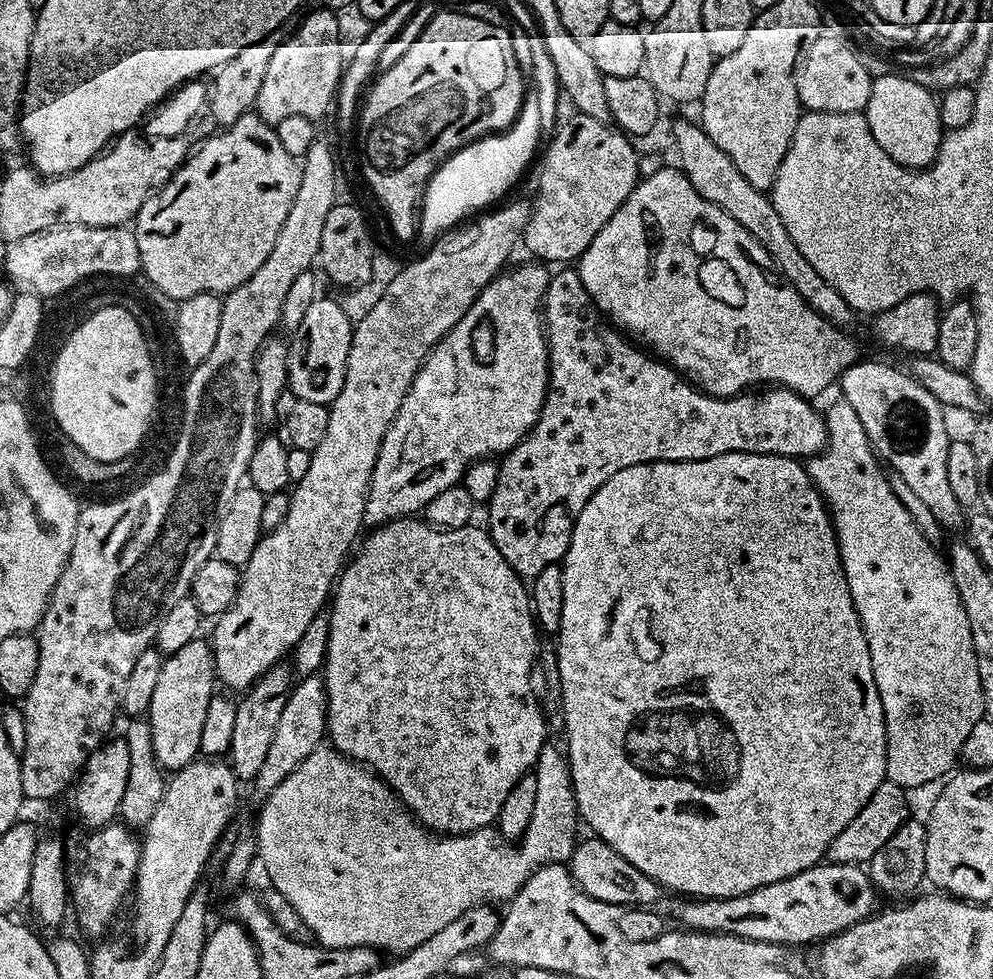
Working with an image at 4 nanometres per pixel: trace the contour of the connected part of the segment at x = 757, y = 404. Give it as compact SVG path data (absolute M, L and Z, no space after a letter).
M579 271L560 272L557 276L555 273L549 279L548 293L544 295L542 305L542 323L546 329L546 343L548 345L548 393L544 399L540 416L537 418L536 425L533 426L531 432L524 439L519 440L499 461L498 482L494 486L494 494L486 502L489 524L487 524L487 527L490 529L494 546L498 546L502 558L506 558L506 562L510 562L512 569L522 578L535 578L538 574L542 574L542 570L546 570L546 566L560 564L563 561L566 550L570 546L572 527L582 510L582 506L586 506L586 502L591 496L611 476L618 474L618 470L626 470L626 466L653 464L656 460L701 460L702 458L714 458L718 454L730 454L731 452L753 452L754 454L770 454L771 456L811 458L817 455L828 441L828 427L825 417L821 413L819 416L808 405L811 403L797 392L776 386L771 390L761 391L764 392L761 396L748 396L752 394L741 394L727 398L710 396L685 380L675 368L669 366L665 361L653 358L647 351L641 350L635 343L629 342L615 327L609 326L607 323L604 323L605 325L600 324L600 320L602 321L601 313L593 304L592 299L588 297L588 291L582 286Z

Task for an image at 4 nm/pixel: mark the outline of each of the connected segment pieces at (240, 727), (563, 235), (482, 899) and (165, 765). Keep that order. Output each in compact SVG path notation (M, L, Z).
M273 670L264 673L251 688L241 695L244 697L239 697L234 714L234 738L230 738L226 757L237 781L255 781L258 770L262 770L262 761L266 759L266 753L270 750L270 742L274 742L274 726L278 726L282 706L286 706L286 698L294 684L289 671L280 671Z
M573 115L564 125L560 124L555 129L556 137L544 152L544 161L540 164L540 185L536 188L536 200L531 201L532 212L524 228L523 247L528 247L540 262L579 261L590 242L594 242L598 230L602 230L602 226L614 218L618 206L630 198L638 183L638 152L632 149L633 141L611 123L603 124L595 118Z
M321 746L313 750L263 803L264 810L256 824L255 851L266 862L274 886L286 896L286 901L294 906L323 947L384 946L405 952L438 934L442 926L475 904L511 900L541 864L571 861L572 849L578 843L578 813L565 753L545 746L540 751L534 775L538 782L534 818L530 818L528 829L519 841L520 848L500 856L501 841L491 827L463 836L444 834L437 838L418 823L400 797L375 772L349 760L331 746Z
M197 638L186 642L182 650L171 653L164 660L162 674L154 685L154 698L146 713L146 723L152 735L152 749L161 769L179 770L197 759L202 742L202 726L206 719L206 706L214 694L214 665L209 641Z

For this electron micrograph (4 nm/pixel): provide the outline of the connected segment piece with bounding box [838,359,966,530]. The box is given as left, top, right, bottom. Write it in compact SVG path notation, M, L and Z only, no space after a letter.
M861 359L851 364L841 375L838 381L838 389L842 395L843 403L848 404L858 414L862 422L862 430L866 430L868 440L881 461L889 469L902 474L903 479L914 490L915 496L919 497L927 509L931 511L944 530L950 528L963 529L966 524L966 509L960 505L954 490L950 486L950 474L946 470L946 454L950 443L948 436L948 424L944 421L946 409L943 404L922 386L916 377L895 368L892 364L883 364L880 360Z

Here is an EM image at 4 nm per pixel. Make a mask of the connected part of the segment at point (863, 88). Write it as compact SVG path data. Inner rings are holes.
M821 34L803 53L796 77L801 109L834 114L864 112L867 109L874 78L868 73L868 64L860 61L859 54L850 45L847 39Z

